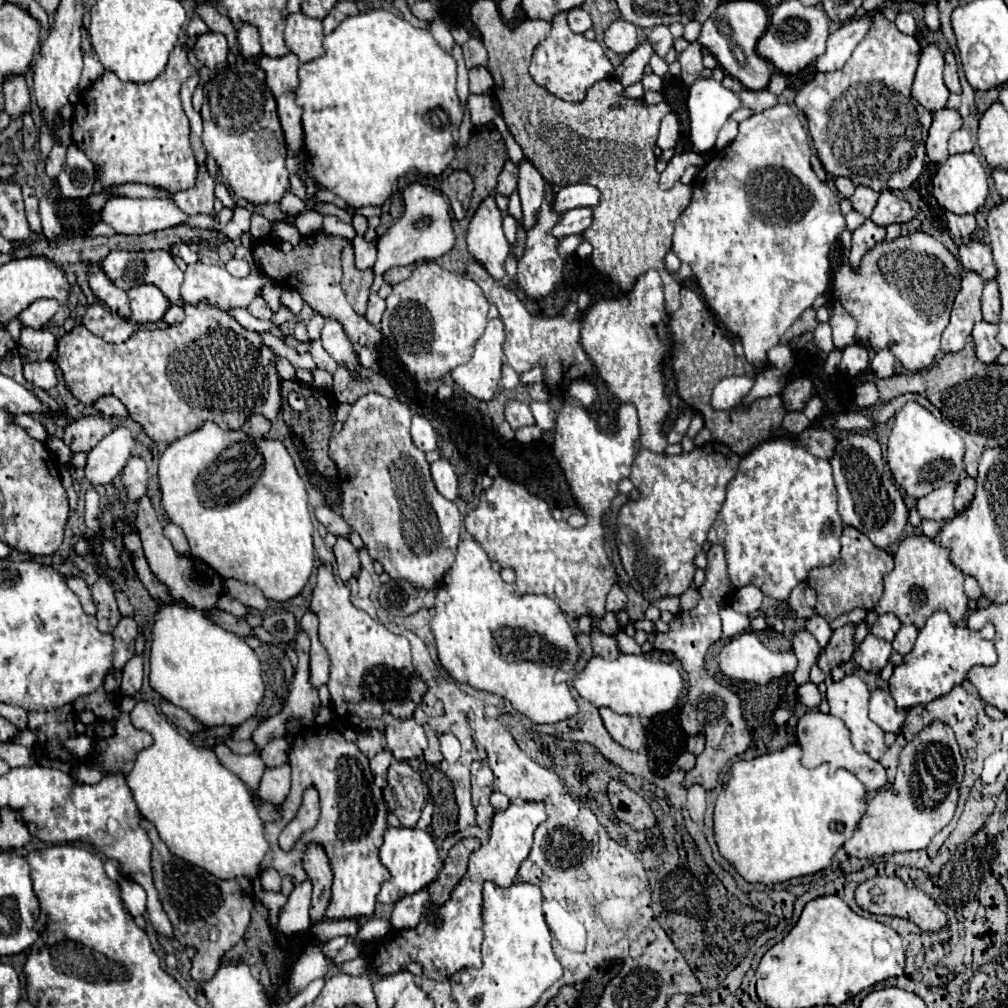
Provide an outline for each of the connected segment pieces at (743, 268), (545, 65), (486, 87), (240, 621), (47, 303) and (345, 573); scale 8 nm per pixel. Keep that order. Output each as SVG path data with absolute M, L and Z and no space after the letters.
M776 104L776 106L772 106L772 108L768 108L768 110L760 112L760 114L752 114L750 118L742 120L740 126L738 126L736 140L730 146L726 146L724 150L720 150L714 156L714 160L710 160L700 170L700 174L694 178L690 206L676 220L676 228L674 228L674 236L672 236L672 242L674 242L672 250L676 252L676 256L682 262L686 262L694 270L694 274L698 278L698 284L702 280L702 286L700 286L702 296L708 302L710 310L718 316L718 322L722 322L722 326L742 342L744 356L752 364L760 366L760 364L766 364L768 350L774 348L778 344L778 340L782 338L782 334L792 326L792 322L806 308L812 306L814 298L828 292L828 288L830 288L830 260L828 260L828 254L830 254L830 246L838 240L842 230L846 230L846 224L844 224L844 216L840 214L838 200L836 200L834 192L814 174L814 170L810 166L810 144L808 144L808 136L804 132L798 116L794 114L794 110L788 104Z
M560 12L552 18L552 30L550 34L536 46L532 64L530 64L530 76L536 84L542 84L546 90L554 92L562 100L578 102L582 96L586 96L586 90L604 78L610 78L614 74L614 66L604 54L604 48L596 40L586 40L582 34L576 34L566 24L566 14Z
M484 66L470 68L470 92L472 94L488 94L492 86L494 86L494 80Z
M210 610L210 612L208 612L208 618L210 618L212 622L216 622L218 626L222 626L224 630L234 632L234 634L238 634L238 636L250 636L250 634L252 634L252 628L246 624L244 618L236 618L236 616L228 614L228 612Z
M40 298L36 302L32 302L26 310L20 312L18 320L22 324L22 328L34 328L34 330L42 330L52 316L56 314L56 310L60 308L60 304L56 300L48 300L48 298Z
M338 536L334 544L334 556L338 560L338 576L346 582L354 578L360 572L360 560L358 560L358 550L350 544L346 536Z

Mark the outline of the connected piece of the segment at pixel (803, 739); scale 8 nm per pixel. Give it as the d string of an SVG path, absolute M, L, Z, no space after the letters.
M818 710L806 712L796 728L796 738L802 746L802 764L806 768L816 768L822 762L828 762L830 768L844 768L848 772L852 772L864 786L868 792L878 792L884 784L886 784L886 770L882 768L880 762L872 760L866 754L860 754L854 750L852 742L850 742L850 732L846 726L842 726L842 720L832 716L832 714L822 714Z

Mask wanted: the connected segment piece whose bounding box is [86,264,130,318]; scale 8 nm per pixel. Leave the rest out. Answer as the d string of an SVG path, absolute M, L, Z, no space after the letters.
M86 264L86 274L88 274L88 284L94 292L94 296L100 300L100 304L108 306L112 312L120 314L122 318L130 316L130 306L128 306L128 296L122 288L114 286L100 264Z

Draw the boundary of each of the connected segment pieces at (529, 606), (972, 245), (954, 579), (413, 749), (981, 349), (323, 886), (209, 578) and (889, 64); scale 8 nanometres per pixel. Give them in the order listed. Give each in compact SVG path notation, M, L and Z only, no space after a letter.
M472 538L460 540L454 564L436 588L430 630L436 638L440 664L456 682L466 682L478 690L486 690L506 698L520 714L524 714L534 724L568 720L570 716L574 716L574 712L578 712L578 704L572 698L570 686L554 684L552 680L556 670L576 670L576 662L580 656L580 648L566 622L566 616L548 596L520 596L514 584L506 584L500 574L492 570L490 558L486 556L484 548Z
M972 240L968 244L962 244L958 250L958 258L960 258L964 270L974 270L984 280L992 280L996 276L996 264L992 260L990 246L984 242Z
M914 534L900 542L894 554L894 570L884 576L884 594L872 610L854 609L830 623L832 630L846 624L858 625L868 612L894 614L902 624L912 624L918 630L924 626L926 618L936 610L950 614L950 620L958 624L966 614L966 594L964 594L964 574L950 562L948 552L934 544L930 538Z
M384 714L386 722L386 746L394 754L396 760L412 760L420 758L422 752L428 748L428 740L424 728L414 722L414 718L398 720L392 714Z
M976 322L974 330L972 330L972 338L976 342L976 356L984 362L984 364L992 364L996 362L996 358L1000 356L1000 352L1004 350L1002 344L996 342L996 334L998 334L998 326L990 324L990 322Z
M310 844L304 854L304 870L310 876L314 886L312 892L312 906L310 906L310 920L312 924L324 920L324 912L330 904L330 886L332 886L332 870L328 856L322 846Z
M144 496L138 504L136 528L142 538L150 568L154 568L154 574L158 576L158 580L162 580L162 584L170 584L170 588L174 588L174 596L182 596L186 604L210 604L210 608L214 608L214 600L218 600L218 596L222 594L222 578L204 562L192 560L174 552L170 540L160 532L160 520L156 518L156 512L148 496Z
M874 10L872 12L872 26L870 30L866 32L866 36L860 40L860 44L856 46L856 50L852 52L850 60L836 72L822 73L817 72L813 80L808 82L796 96L796 106L800 112L806 114L808 118L808 130L810 130L810 136L812 136L812 142L816 146L816 152L818 152L818 158L824 166L824 170L832 176L846 176L850 178L856 186L868 186L872 188L874 192L882 192L882 190L906 190L912 186L912 182L920 176L922 168L924 168L924 158L926 158L926 136L928 136L928 128L930 128L930 122L932 122L932 114L922 106L918 104L912 96L910 96L910 86L912 86L912 80L914 80L914 72L916 72L916 66L918 66L918 56L920 56L920 44L916 40L916 36L906 36L902 34L894 22L886 20L884 14L880 10Z

